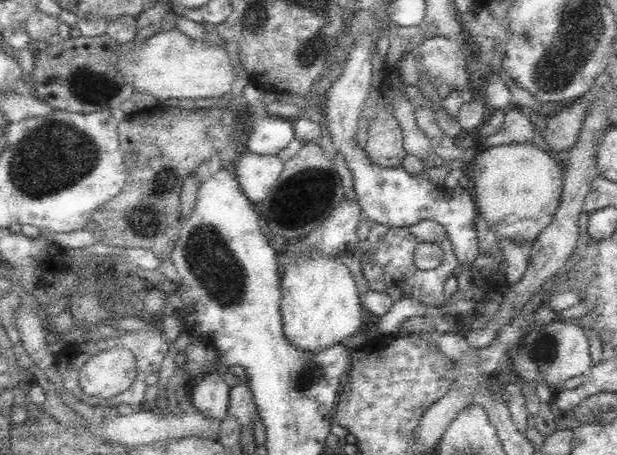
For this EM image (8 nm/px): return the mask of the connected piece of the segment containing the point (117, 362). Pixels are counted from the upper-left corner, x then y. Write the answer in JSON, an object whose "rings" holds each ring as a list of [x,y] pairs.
{"rings":[[[111,348],[95,354],[83,368],[79,384],[85,394],[111,400],[123,394],[137,380],[137,360],[125,348]]]}

